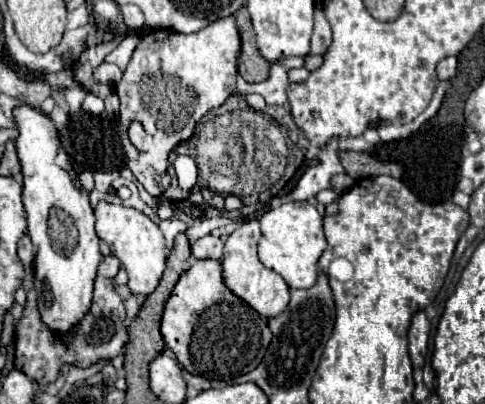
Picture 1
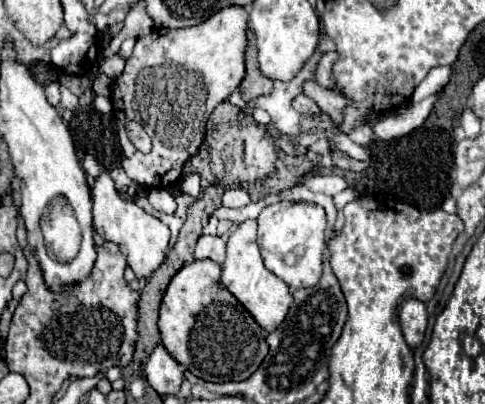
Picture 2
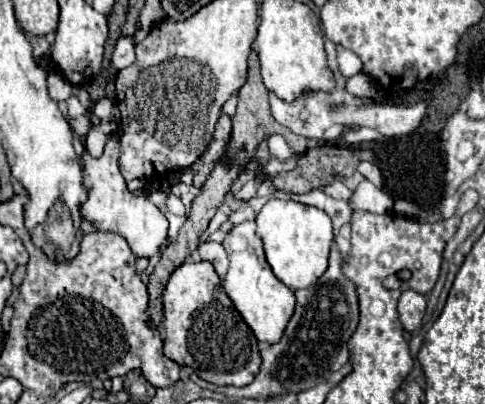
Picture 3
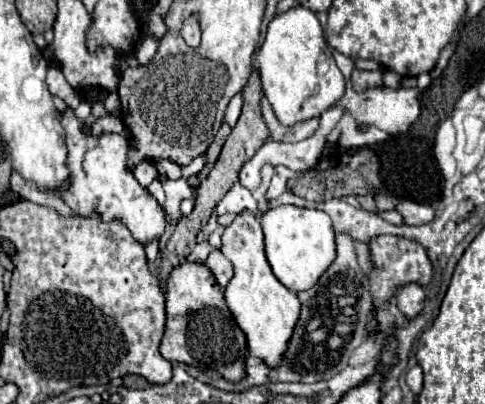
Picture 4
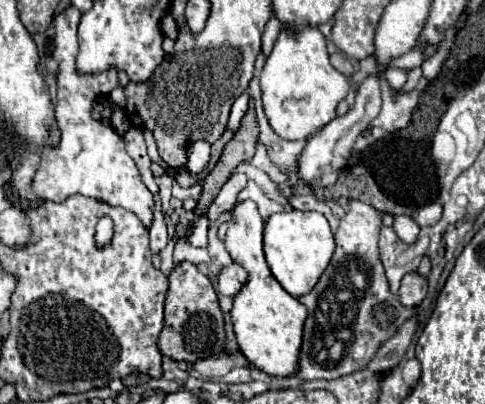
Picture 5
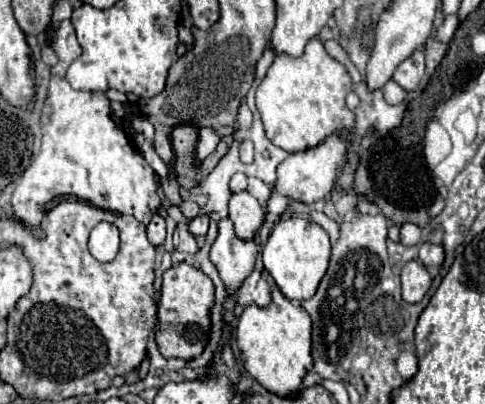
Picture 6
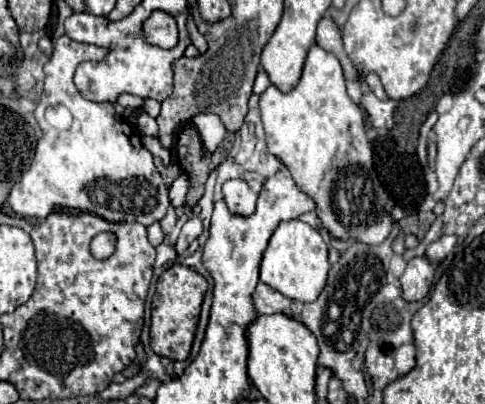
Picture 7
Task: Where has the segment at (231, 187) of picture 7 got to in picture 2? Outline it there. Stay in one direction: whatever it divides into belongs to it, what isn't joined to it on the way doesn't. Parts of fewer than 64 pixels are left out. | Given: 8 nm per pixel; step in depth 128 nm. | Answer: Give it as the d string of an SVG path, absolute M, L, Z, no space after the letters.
M256 220L242 222L228 238L228 256L222 264L222 284L240 300L240 304L254 316L254 320L268 332L276 330L292 306L292 294L288 286L272 274L260 256L256 244Z

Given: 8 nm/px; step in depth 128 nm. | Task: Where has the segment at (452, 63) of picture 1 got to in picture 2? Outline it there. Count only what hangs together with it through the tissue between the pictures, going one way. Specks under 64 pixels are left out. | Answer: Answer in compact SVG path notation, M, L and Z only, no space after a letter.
M436 66L436 68L432 68L426 74L426 78L420 82L420 86L416 88L416 92L412 96L412 102L420 102L420 100L424 100L430 94L440 92L448 84L448 80L450 80L450 66Z

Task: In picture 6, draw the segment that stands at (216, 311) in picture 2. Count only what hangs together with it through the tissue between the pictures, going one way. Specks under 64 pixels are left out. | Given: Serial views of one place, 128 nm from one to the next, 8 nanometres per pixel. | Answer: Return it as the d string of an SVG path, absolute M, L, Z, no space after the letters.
M180 262L164 272L160 302L158 302L158 326L156 344L162 356L192 360L200 356L208 342L210 310L214 306L214 284L198 268Z

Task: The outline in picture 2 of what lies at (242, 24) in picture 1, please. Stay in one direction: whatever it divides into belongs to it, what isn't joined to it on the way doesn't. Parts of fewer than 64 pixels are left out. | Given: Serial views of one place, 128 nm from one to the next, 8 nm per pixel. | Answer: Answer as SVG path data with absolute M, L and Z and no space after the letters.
M248 28L248 48L246 48L246 76L240 84L240 92L246 100L272 92L272 80L266 78L258 68L258 50L254 32L250 28Z

